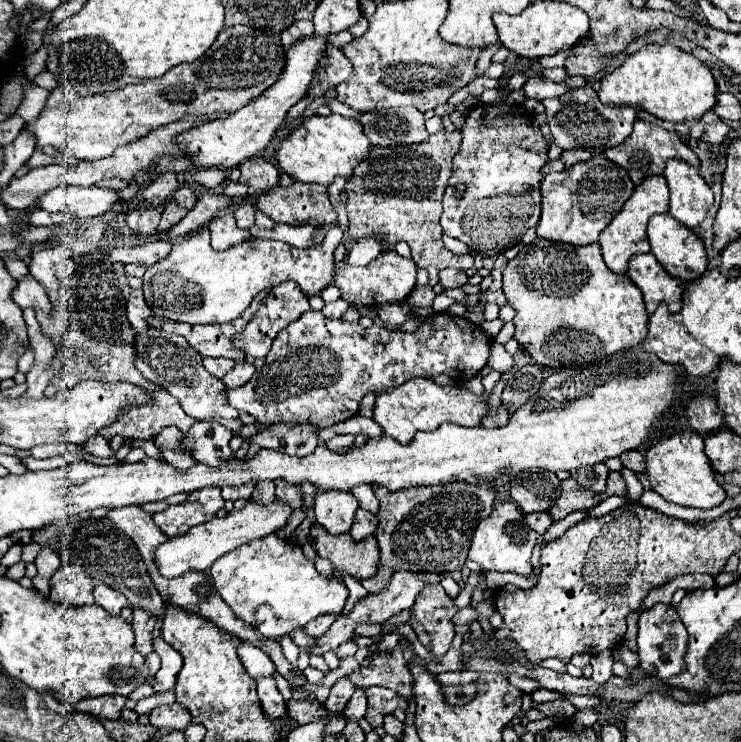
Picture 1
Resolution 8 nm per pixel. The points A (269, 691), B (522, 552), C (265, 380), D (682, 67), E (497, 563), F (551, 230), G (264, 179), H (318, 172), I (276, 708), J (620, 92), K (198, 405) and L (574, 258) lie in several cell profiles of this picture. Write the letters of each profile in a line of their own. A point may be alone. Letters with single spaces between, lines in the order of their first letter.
A I
B E
C
D J
F
G
H
K
L

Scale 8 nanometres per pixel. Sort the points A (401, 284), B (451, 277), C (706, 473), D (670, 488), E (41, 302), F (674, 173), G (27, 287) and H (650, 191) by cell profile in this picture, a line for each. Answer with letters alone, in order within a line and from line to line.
A
B
C D
E G
F
H

